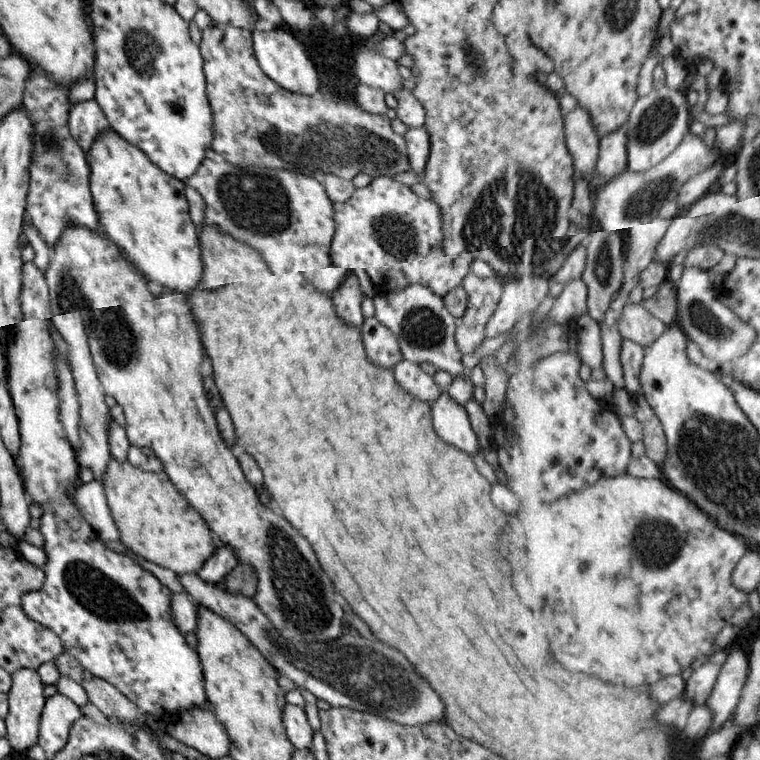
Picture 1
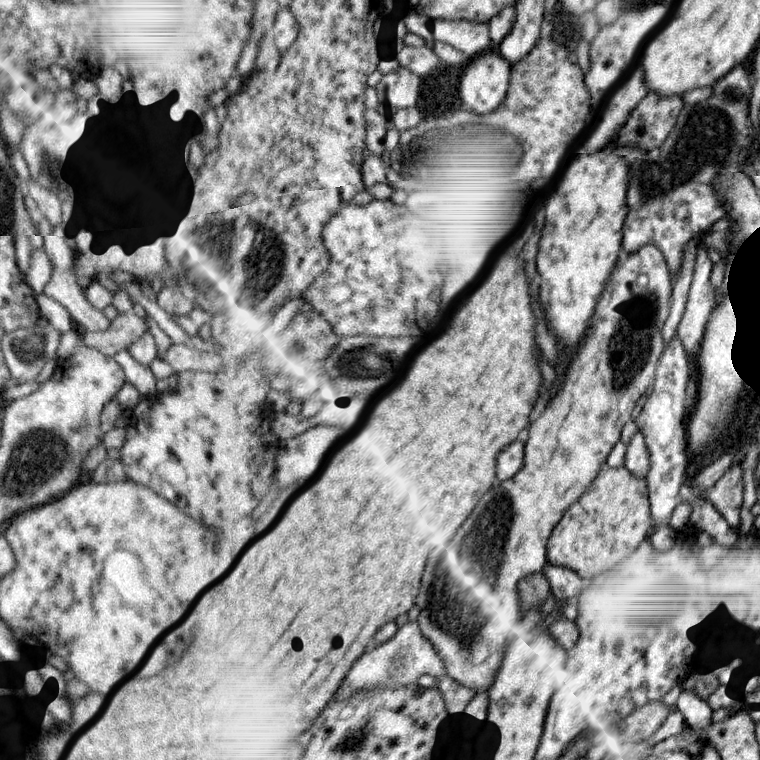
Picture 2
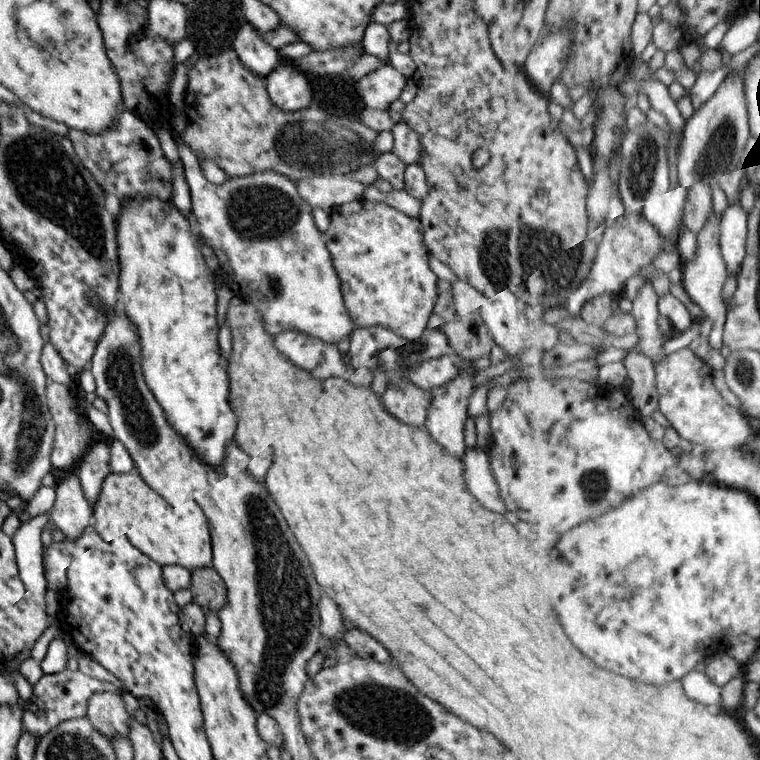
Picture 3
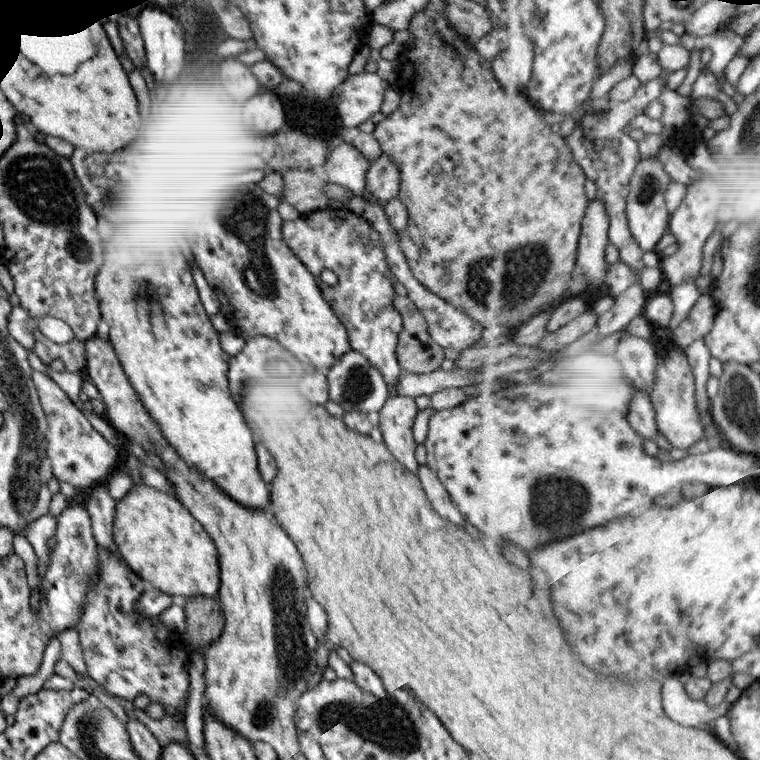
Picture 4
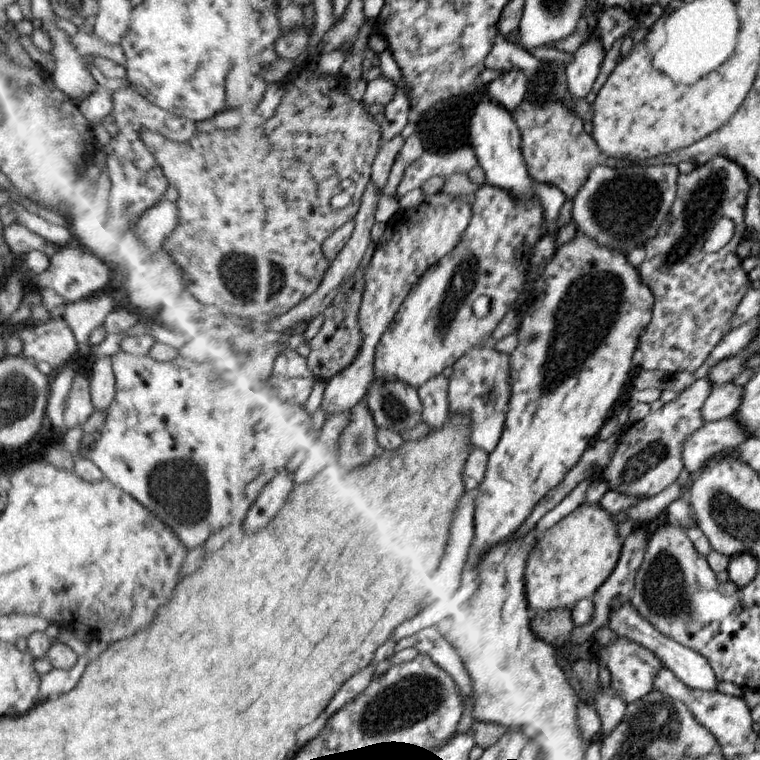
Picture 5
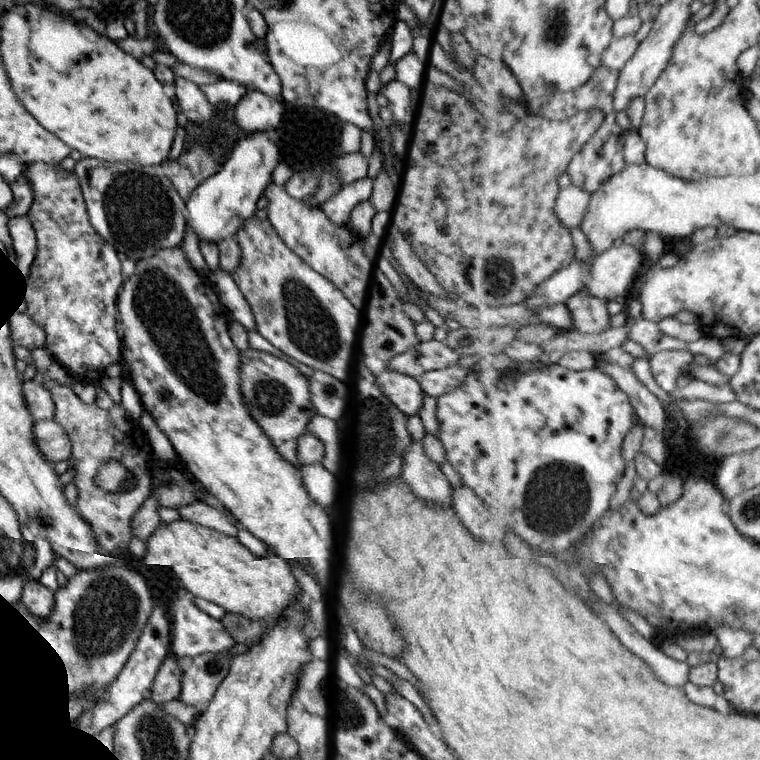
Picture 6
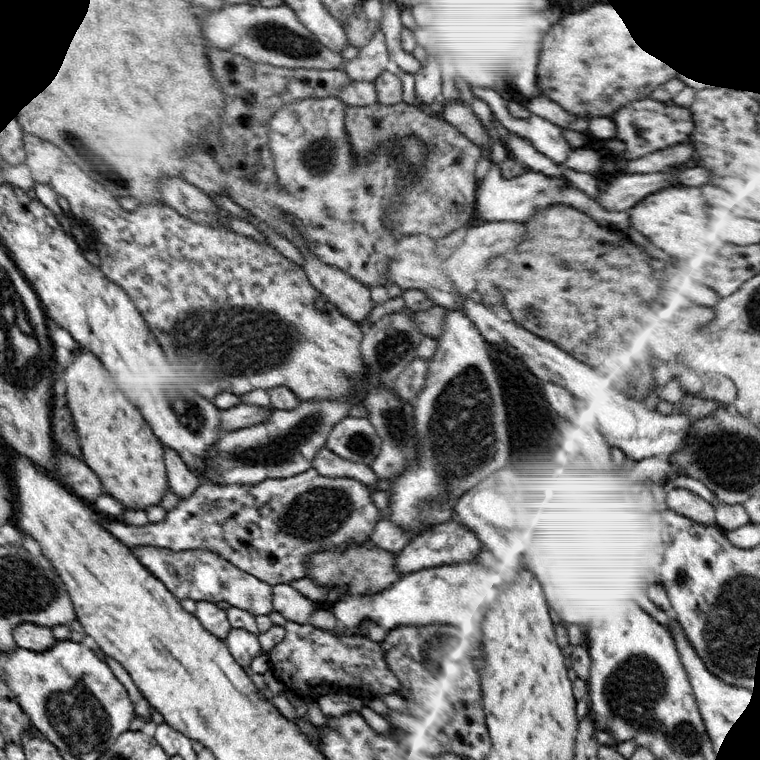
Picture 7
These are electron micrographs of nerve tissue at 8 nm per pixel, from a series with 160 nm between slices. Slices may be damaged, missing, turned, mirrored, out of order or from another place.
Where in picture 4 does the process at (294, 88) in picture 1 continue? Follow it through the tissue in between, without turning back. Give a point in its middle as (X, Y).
(261, 115)

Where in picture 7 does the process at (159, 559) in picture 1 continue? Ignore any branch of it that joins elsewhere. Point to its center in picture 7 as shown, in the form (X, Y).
(117, 445)

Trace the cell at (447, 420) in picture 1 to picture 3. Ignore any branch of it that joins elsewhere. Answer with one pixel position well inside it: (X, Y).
(481, 484)

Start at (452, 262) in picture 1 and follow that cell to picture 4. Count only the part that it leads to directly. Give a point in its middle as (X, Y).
(334, 240)

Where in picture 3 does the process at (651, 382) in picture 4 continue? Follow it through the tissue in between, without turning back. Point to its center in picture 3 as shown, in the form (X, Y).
(646, 310)

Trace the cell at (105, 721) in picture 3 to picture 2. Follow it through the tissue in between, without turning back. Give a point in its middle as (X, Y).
(642, 725)

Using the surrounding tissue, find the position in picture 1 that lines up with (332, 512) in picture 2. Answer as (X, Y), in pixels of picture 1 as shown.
(410, 523)

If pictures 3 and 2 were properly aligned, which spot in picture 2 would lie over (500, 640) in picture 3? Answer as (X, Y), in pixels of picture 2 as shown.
(245, 661)

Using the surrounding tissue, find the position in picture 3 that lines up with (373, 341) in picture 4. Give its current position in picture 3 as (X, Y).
(398, 334)

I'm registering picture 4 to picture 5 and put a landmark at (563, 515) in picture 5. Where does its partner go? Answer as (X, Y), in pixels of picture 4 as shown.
(188, 510)

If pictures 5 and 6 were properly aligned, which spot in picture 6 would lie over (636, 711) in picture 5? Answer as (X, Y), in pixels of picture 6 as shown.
(158, 716)

